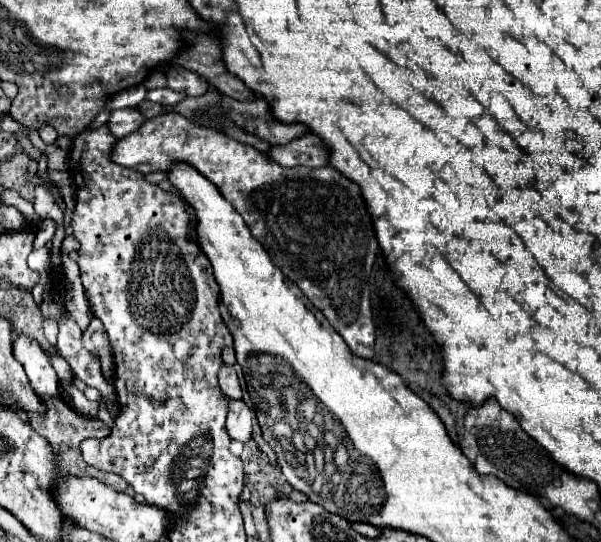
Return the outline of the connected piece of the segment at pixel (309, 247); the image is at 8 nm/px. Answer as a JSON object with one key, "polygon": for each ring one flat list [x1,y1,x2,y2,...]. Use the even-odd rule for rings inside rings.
{"polygon":[[164,113,154,119,146,119,136,133,130,133,114,143,110,159,116,165,140,173,166,171,176,161,186,161,196,167,244,217,252,235,264,245,276,267,324,313,346,345,362,359,374,357,372,345,376,325,370,303,370,275,378,253,378,241,374,239,370,215,366,213,358,185,346,181,346,177,330,167,278,169,278,165,270,165,270,161,266,161,266,157,262,157,262,153,252,145,240,143,214,129,196,127,188,119,176,117,176,113]]}

